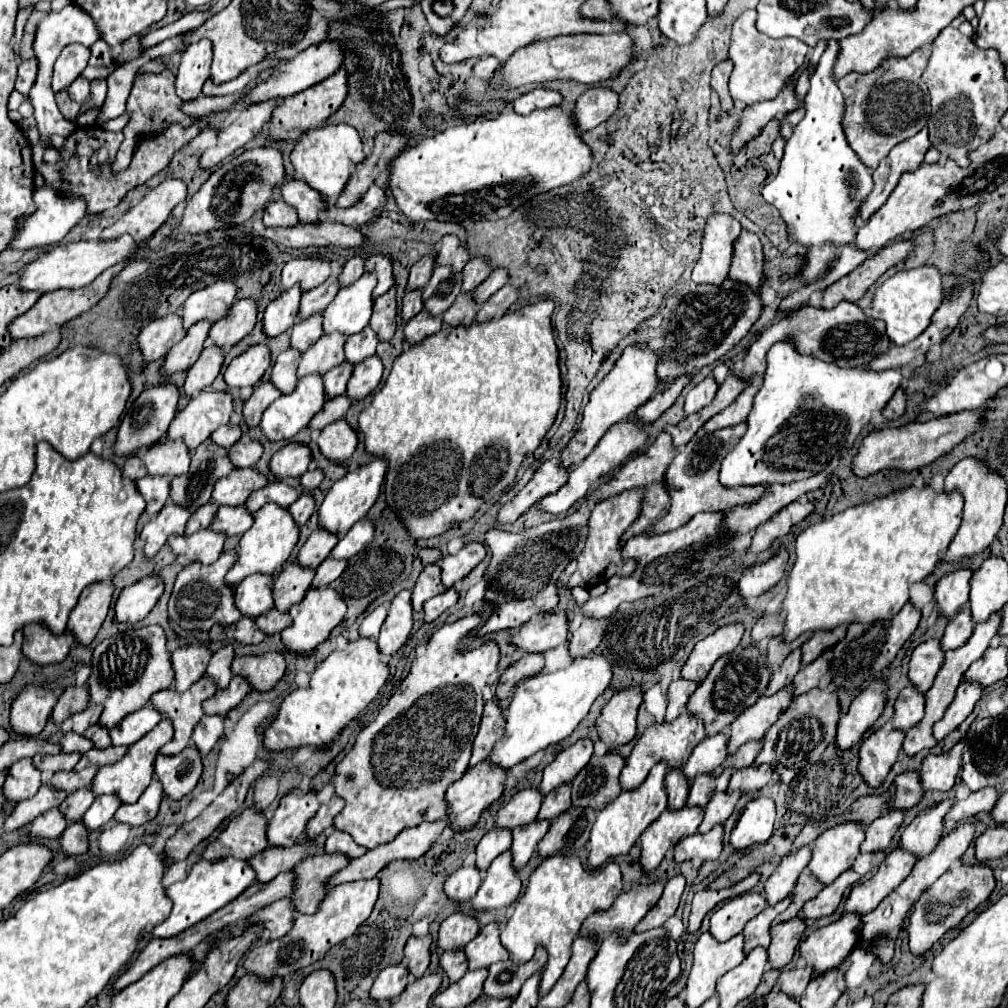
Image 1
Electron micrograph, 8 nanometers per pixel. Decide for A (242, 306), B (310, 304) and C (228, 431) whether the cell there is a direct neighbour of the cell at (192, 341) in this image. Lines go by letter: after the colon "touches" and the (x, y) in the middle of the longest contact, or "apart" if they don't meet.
A: touches (208, 332)
B: apart
C: apart

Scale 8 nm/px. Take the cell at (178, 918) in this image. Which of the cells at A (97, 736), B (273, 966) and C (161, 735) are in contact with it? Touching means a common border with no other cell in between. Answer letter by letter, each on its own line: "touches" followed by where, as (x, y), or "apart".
A: apart
B: apart
C: apart

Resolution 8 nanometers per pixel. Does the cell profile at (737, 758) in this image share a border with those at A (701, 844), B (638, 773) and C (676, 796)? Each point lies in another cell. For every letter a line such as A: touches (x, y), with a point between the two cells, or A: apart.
A: apart
B: apart
C: apart

